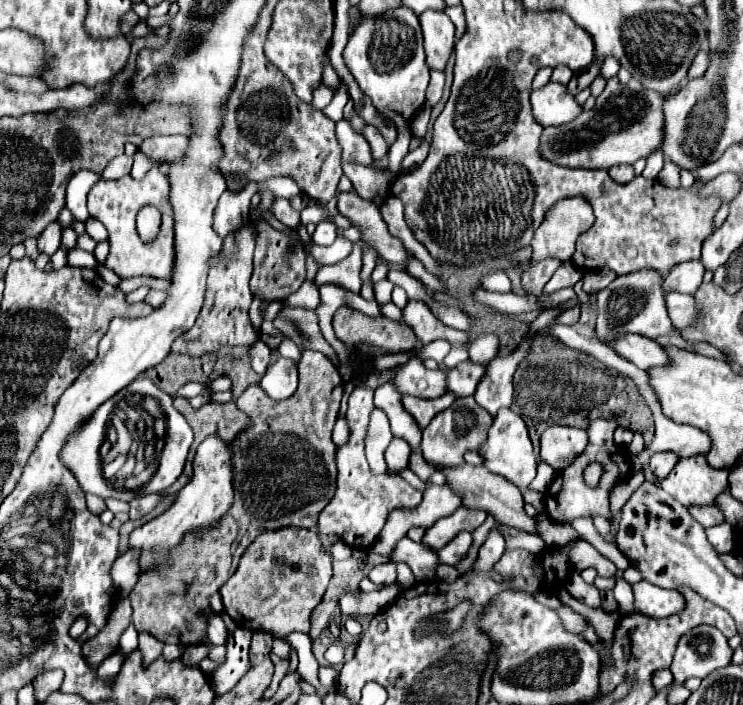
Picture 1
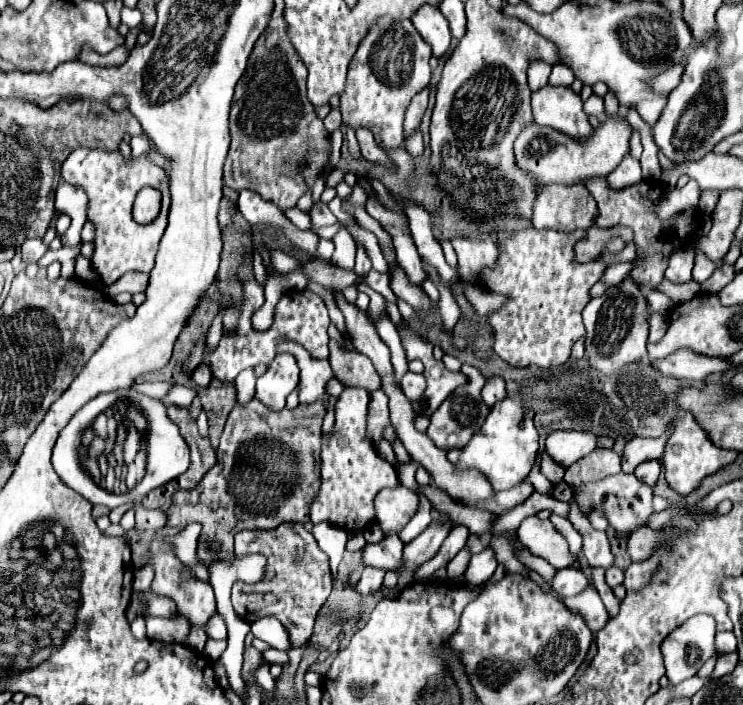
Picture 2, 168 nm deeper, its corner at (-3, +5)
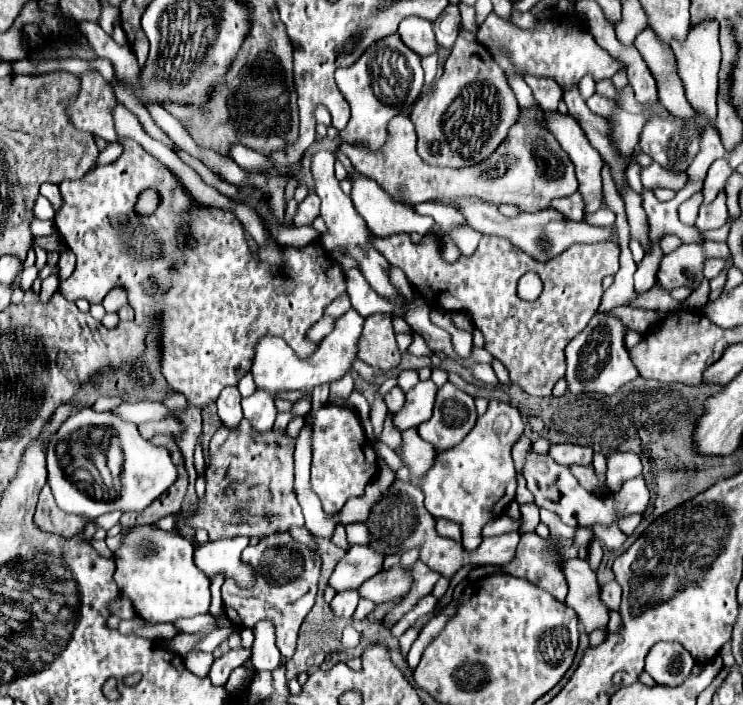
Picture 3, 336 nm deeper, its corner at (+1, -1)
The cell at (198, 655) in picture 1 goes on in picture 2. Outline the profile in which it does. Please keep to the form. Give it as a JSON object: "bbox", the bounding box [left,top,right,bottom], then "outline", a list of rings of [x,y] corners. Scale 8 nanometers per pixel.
{"bbox":[204,639,227,661],"outline":[[[208,639],[205,645],[204,652],[212,659],[217,661],[224,652],[224,650],[226,649],[226,647],[227,647],[226,640]]]}

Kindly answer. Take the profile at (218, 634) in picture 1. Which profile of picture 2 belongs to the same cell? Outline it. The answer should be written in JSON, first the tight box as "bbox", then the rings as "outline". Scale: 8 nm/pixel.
{"bbox":[135,539,217,653],"outline":[[[155,539],[155,541],[151,543],[147,557],[145,557],[139,565],[135,565],[135,567],[137,567],[137,569],[151,567],[151,569],[155,571],[155,577],[153,577],[153,581],[151,581],[151,591],[157,593],[157,595],[169,597],[171,601],[175,601],[177,611],[179,611],[181,615],[185,615],[185,617],[191,619],[193,631],[191,631],[191,639],[187,639],[185,645],[187,645],[191,651],[195,651],[195,653],[203,653],[203,647],[205,647],[205,641],[207,641],[207,637],[205,637],[205,633],[203,633],[203,625],[205,625],[207,619],[217,611],[217,607],[215,607],[215,595],[213,595],[211,585],[209,585],[207,581],[201,581],[201,579],[197,579],[197,577],[187,575],[183,563],[181,563],[181,561],[175,557],[175,553],[173,553],[173,547],[167,545],[167,543],[163,543],[161,539]]]}

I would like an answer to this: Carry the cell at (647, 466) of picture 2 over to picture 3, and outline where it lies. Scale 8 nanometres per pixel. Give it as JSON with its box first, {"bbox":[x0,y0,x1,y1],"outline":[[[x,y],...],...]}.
{"bbox":[617,475,649,515],"outline":[[[643,475],[629,479],[621,487],[621,491],[617,495],[619,495],[619,511],[621,511],[621,515],[643,513],[647,503],[649,503],[649,489],[647,489],[647,483],[645,483]]]}

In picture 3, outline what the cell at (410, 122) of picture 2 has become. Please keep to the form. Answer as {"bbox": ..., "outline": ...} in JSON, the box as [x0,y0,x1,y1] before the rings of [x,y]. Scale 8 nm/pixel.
{"bbox":[339,111,579,211],"outline":[[[407,111],[391,119],[389,143],[383,151],[373,153],[365,147],[351,147],[351,143],[341,143],[339,149],[351,159],[353,167],[361,175],[375,179],[395,201],[407,201],[407,205],[475,195],[493,203],[515,203],[523,211],[539,211],[549,207],[551,199],[573,195],[579,189],[575,167],[569,157],[557,147],[555,137],[539,123],[515,123],[505,143],[499,145],[491,159],[465,169],[441,169],[427,165],[417,153],[417,133]]]}

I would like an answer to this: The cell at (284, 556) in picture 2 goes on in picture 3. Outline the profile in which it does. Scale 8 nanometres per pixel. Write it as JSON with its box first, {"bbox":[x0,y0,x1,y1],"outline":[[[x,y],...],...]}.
{"bbox":[223,533,321,659],"outline":[[[273,533],[259,541],[259,545],[249,545],[243,551],[243,561],[255,565],[259,579],[255,589],[243,591],[235,583],[223,583],[223,603],[227,617],[239,627],[253,627],[259,621],[271,621],[277,631],[277,649],[285,659],[291,659],[297,645],[297,633],[315,605],[321,559],[309,547],[299,545],[289,533]]]}

